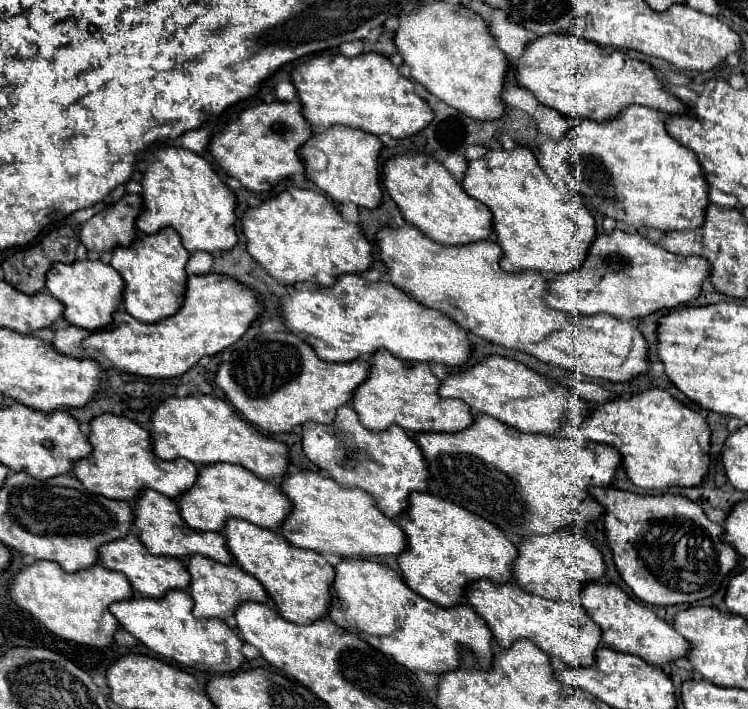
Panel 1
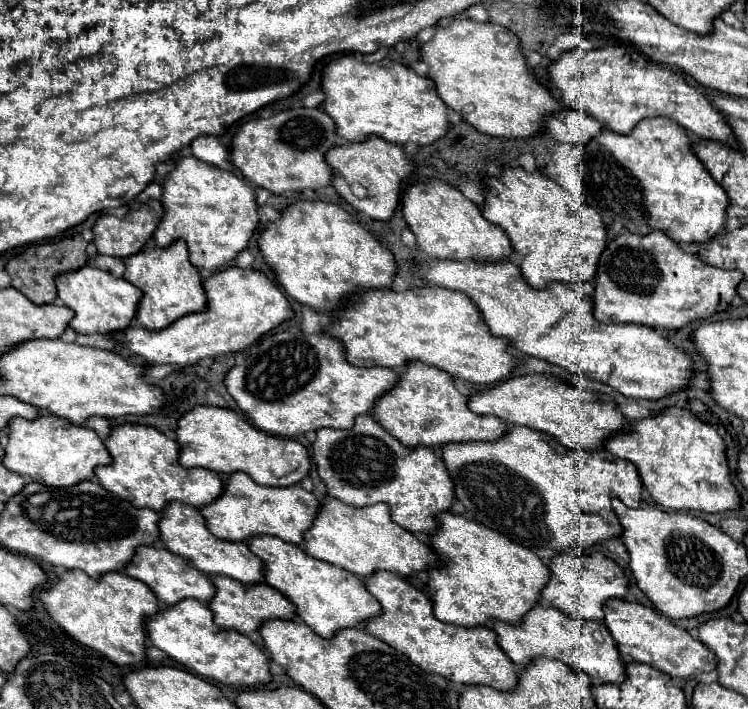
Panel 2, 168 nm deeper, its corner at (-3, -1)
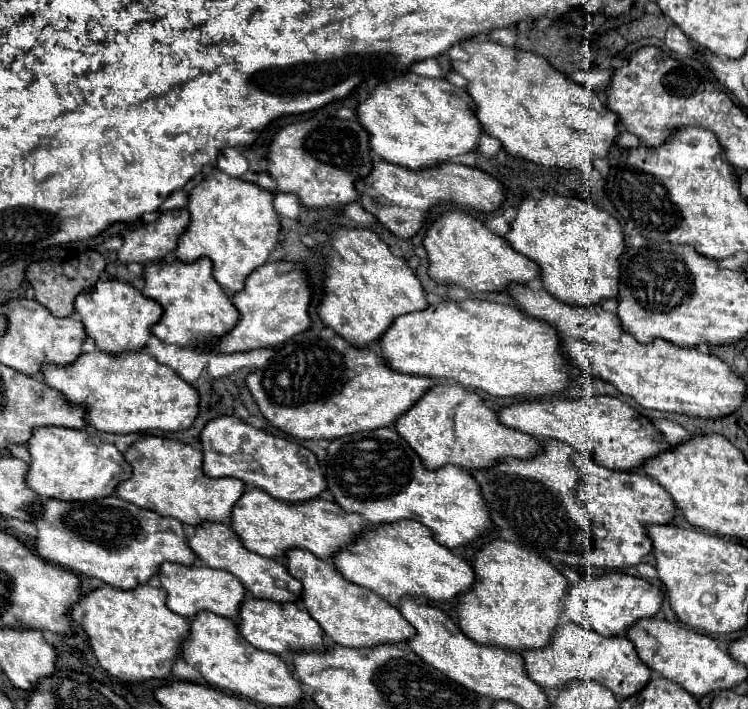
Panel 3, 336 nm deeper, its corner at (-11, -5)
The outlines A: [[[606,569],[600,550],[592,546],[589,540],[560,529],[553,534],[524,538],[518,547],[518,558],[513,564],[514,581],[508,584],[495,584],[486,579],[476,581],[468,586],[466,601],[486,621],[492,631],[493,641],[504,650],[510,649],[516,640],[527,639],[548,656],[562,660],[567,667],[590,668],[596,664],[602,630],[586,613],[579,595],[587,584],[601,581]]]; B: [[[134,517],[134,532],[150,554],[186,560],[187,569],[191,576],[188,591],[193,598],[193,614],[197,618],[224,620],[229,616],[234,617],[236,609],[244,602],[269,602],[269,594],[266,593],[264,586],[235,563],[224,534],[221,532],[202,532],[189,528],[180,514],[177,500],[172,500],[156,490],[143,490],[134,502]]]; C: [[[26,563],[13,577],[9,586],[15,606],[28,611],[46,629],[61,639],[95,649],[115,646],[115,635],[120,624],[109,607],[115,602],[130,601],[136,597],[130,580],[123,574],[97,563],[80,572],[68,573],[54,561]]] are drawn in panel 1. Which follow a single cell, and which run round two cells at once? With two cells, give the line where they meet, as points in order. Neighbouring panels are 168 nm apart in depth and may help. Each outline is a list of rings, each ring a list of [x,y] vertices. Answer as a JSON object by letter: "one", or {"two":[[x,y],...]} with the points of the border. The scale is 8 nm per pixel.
{"A":{"two":[[514,580],[524,590],[535,595],[540,595],[547,599],[570,601],[581,606]]},"B":{"two":[[186,560],[194,554],[199,554],[221,563],[234,563]]},"C":"one"}

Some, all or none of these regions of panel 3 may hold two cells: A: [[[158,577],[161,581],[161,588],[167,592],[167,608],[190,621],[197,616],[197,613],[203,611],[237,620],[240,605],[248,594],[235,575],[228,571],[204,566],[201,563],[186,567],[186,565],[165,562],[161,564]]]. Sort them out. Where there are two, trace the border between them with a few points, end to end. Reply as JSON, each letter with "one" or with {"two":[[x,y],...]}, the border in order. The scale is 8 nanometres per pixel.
{"A":"one"}

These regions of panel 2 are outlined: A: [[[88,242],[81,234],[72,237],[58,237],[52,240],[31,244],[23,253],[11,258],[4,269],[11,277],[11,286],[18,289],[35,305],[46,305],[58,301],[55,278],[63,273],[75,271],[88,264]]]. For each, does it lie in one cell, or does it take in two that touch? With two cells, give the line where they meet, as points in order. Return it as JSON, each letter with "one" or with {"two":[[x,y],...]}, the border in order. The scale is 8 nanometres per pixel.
{"A":"one"}

